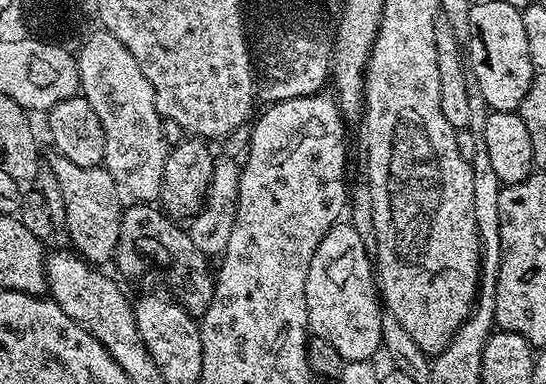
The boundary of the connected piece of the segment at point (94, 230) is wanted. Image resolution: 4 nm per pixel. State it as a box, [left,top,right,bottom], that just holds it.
[46,153,122,264]

